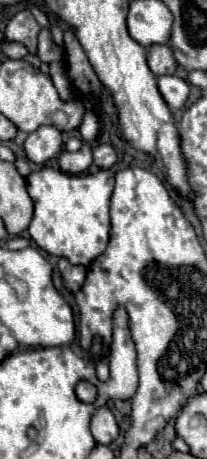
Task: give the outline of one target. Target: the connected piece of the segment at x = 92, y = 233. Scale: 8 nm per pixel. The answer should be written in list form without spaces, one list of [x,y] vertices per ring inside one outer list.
[[[45,167],[31,173],[27,177],[27,191],[35,205],[35,215],[27,229],[31,239],[49,255],[63,255],[73,265],[89,265],[109,243],[109,203],[113,183],[113,171],[109,169],[101,169],[95,175],[67,175]]]

